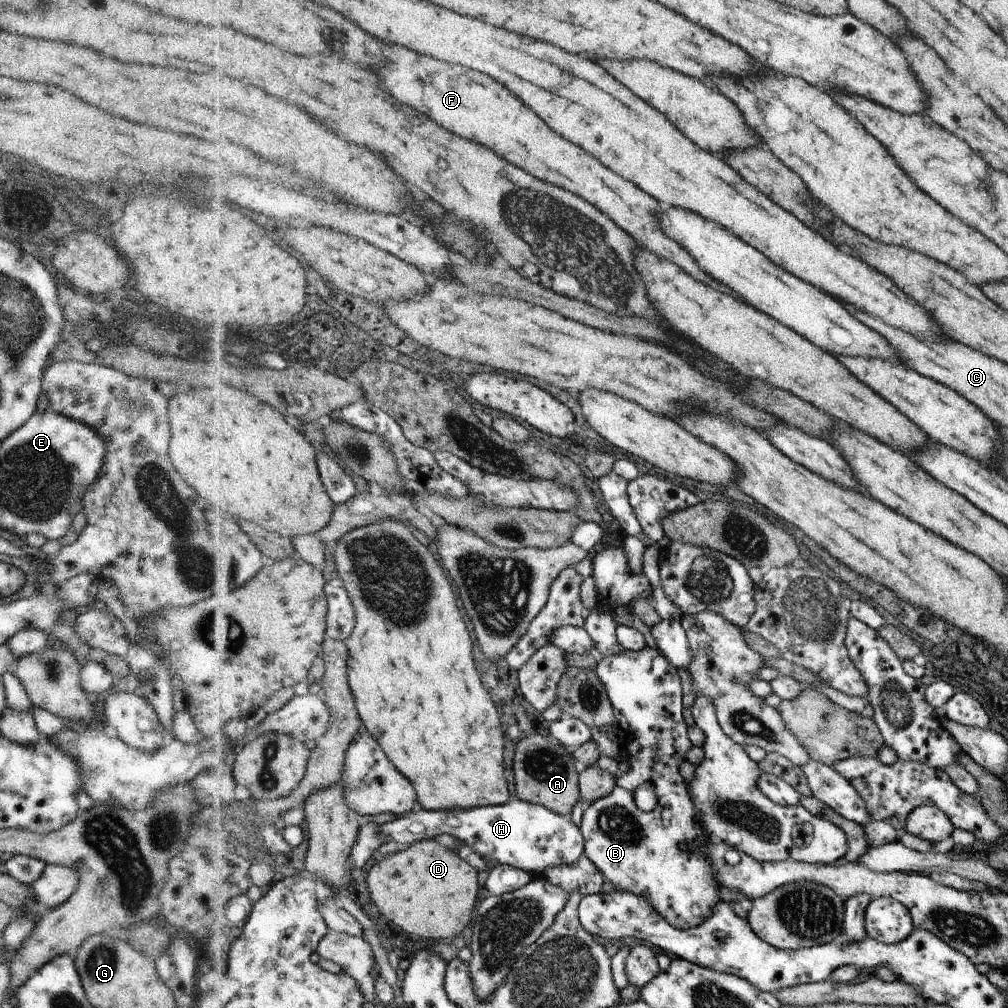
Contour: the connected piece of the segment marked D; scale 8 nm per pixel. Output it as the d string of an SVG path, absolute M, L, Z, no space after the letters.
M436 839L414 843L410 848L387 855L370 870L369 892L378 909L407 934L422 938L456 938L476 911L478 872L458 851Z

